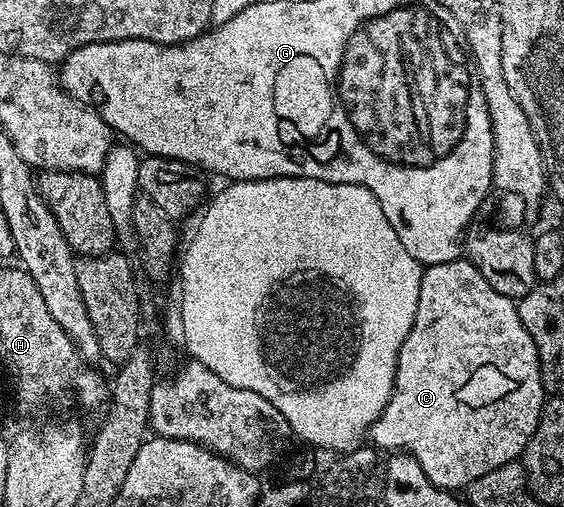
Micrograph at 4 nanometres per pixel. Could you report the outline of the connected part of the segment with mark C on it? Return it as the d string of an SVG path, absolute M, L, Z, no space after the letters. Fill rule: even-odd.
M455 258L451 262L430 264L421 273L419 306L415 310L415 322L411 326L411 334L407 334L399 350L393 393L383 414L379 414L377 421L369 427L367 436L372 447L378 450L384 450L389 454L405 453L417 459L419 466L423 466L423 474L427 474L427 478L436 488L464 490L471 482L475 482L475 478L483 478L483 474L491 474L491 470L499 470L499 466L514 463L520 457L531 434L535 434L535 426L539 422L541 408L545 405L546 399L545 383L541 380L539 354L535 350L535 342L531 334L527 334L519 318L516 303L511 298L499 294L499 290L495 290L495 286L491 286L491 282L487 282L487 278L483 278L481 271L467 258Z

